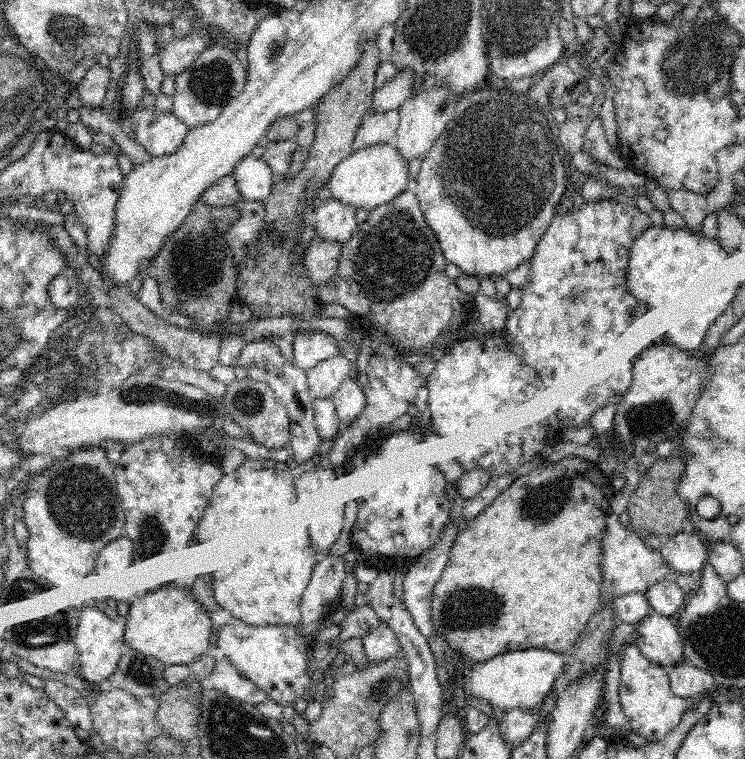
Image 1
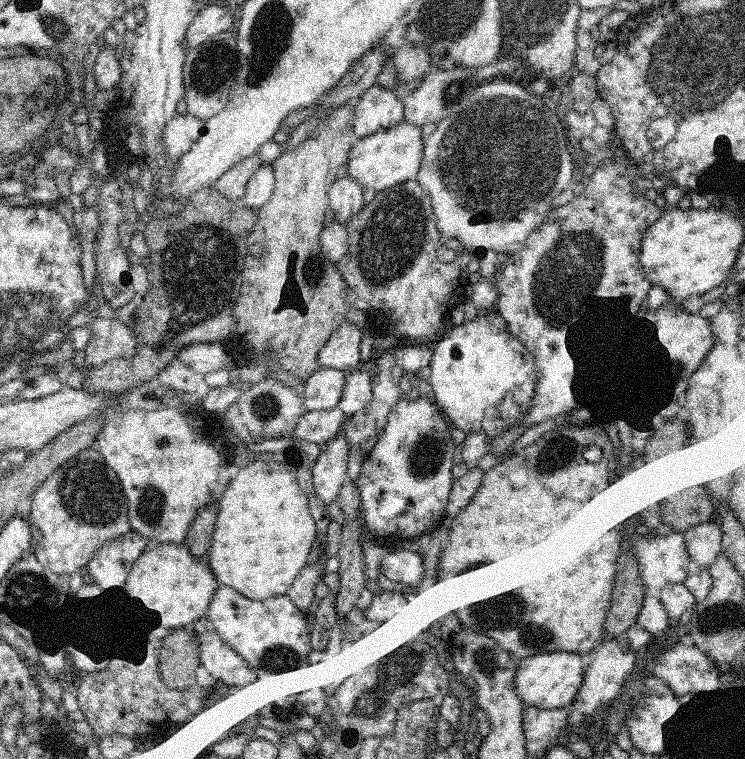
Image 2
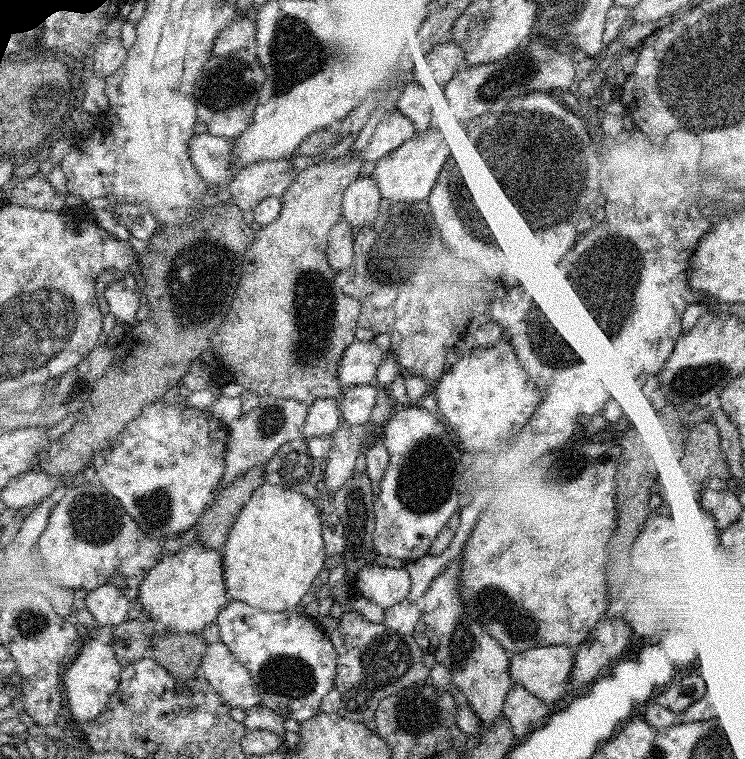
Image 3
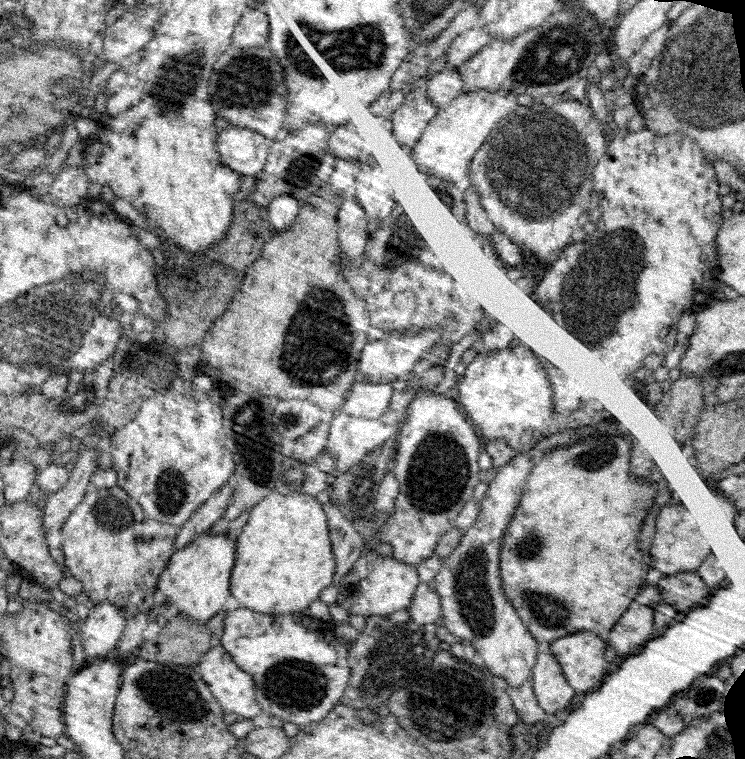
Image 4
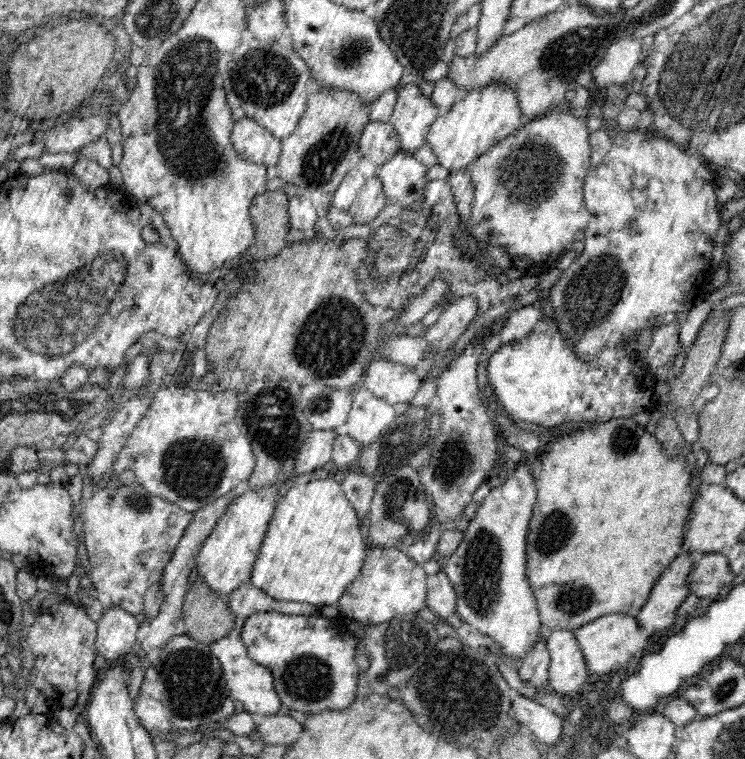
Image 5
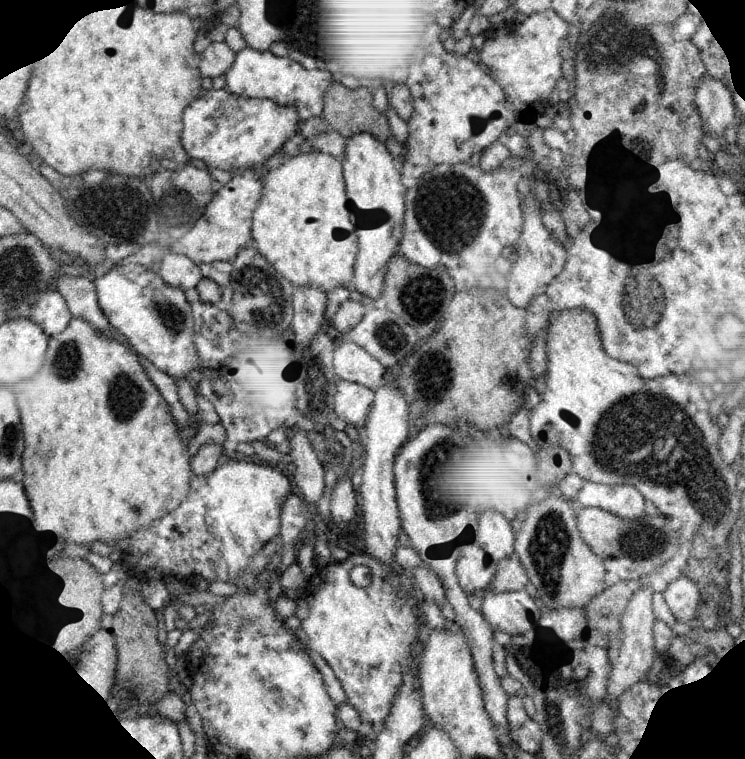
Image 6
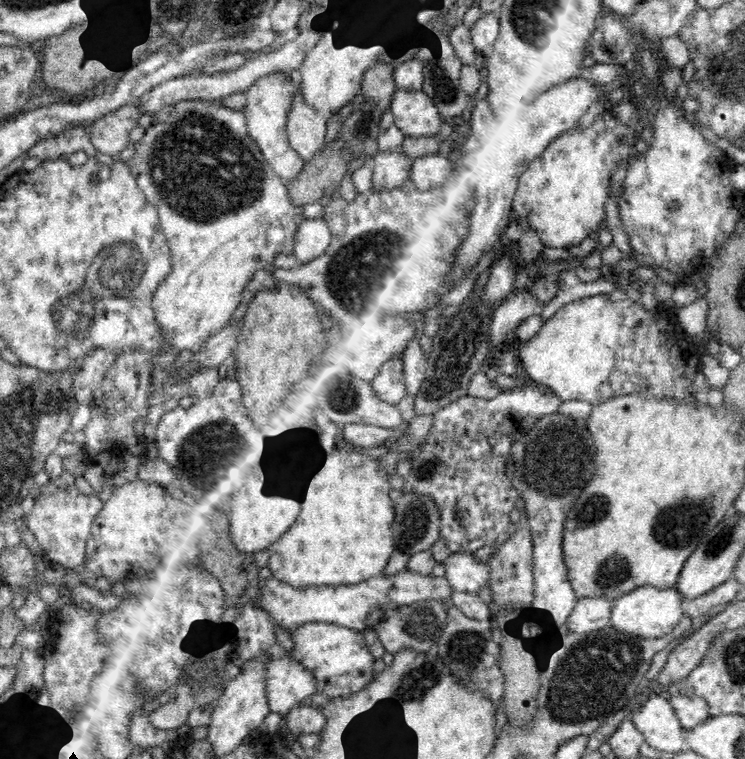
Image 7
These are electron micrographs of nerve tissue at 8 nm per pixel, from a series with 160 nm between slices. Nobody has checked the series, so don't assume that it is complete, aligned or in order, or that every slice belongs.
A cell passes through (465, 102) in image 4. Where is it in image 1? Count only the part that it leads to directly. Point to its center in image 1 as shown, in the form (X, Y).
(377, 174)

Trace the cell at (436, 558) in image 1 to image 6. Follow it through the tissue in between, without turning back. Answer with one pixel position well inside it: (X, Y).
(224, 228)

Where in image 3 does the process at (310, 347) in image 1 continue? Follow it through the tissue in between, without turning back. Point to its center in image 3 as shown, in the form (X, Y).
(360, 365)

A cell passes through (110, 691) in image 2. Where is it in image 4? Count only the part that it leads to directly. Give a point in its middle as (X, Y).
(165, 714)

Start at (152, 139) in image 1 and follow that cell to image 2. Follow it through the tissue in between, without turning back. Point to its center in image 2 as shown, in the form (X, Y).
(180, 137)

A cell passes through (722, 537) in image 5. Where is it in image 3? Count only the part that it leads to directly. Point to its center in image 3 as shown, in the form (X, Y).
(666, 545)

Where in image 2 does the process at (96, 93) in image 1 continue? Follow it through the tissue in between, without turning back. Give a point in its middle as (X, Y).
(108, 72)

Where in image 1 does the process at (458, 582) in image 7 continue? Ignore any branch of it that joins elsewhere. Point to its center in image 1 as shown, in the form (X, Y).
(383, 643)

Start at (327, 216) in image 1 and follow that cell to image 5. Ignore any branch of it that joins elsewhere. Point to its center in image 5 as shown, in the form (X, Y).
(406, 180)

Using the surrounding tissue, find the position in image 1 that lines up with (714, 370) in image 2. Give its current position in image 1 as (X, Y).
(731, 401)

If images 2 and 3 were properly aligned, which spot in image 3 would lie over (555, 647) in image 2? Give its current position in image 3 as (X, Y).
(527, 646)

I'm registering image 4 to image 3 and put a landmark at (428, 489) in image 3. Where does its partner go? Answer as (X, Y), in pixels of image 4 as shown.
(434, 489)

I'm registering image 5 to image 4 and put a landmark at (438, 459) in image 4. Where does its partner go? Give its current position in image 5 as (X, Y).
(449, 450)

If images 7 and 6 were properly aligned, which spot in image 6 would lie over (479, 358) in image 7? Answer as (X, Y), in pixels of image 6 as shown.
(304, 457)

